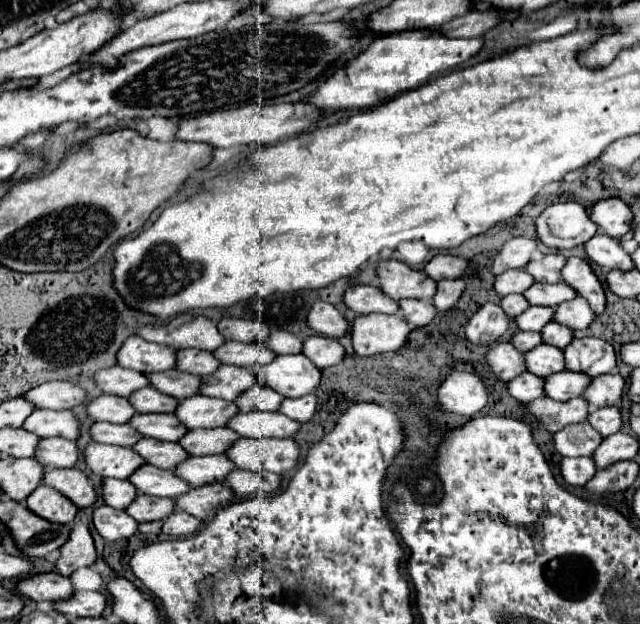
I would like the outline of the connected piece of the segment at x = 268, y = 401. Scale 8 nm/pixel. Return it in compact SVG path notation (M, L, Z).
M252 385L250 389L246 389L246 393L240 393L234 403L240 409L240 413L248 413L248 411L278 411L280 403L282 403L282 395L274 393L268 387L262 385Z

